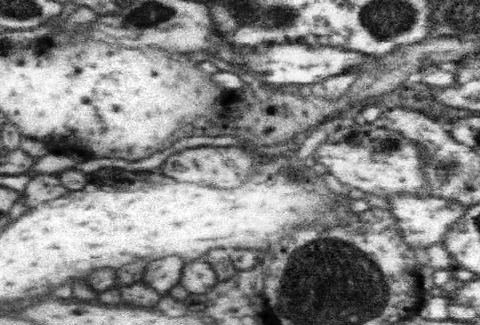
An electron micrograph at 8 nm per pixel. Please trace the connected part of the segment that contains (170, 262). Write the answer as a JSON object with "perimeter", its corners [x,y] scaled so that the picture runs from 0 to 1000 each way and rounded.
{"perimeter":[[[348,788],[323,800],[306,818],[306,843],[296,865],[323,886],[338,911],[348,905],[365,877],[377,871],[385,806],[373,788]]]}

